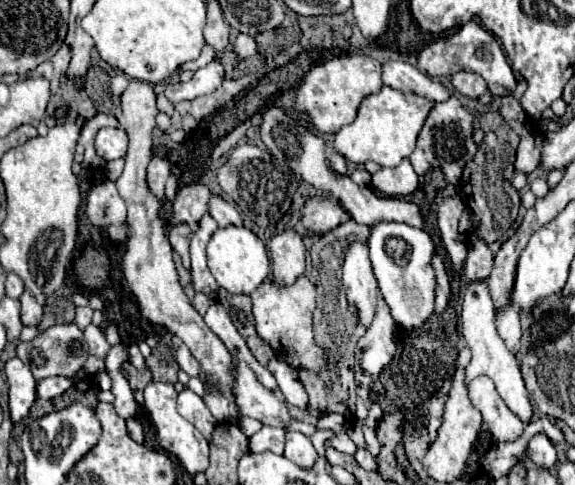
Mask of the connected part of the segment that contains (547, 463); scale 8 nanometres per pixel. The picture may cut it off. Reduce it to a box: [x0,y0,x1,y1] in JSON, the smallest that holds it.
[528,435,556,469]

